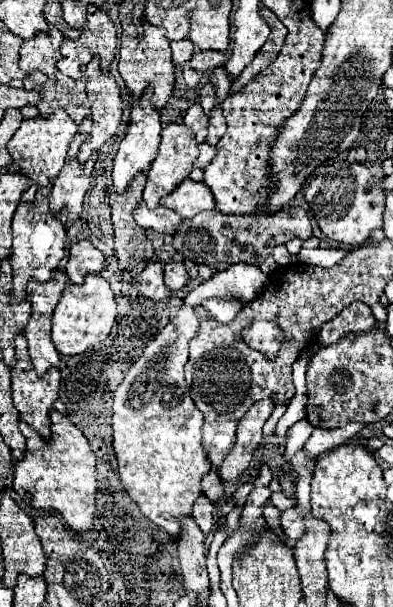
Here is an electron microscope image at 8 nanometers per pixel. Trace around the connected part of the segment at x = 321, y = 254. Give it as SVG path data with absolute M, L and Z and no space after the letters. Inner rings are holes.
M302 249L298 253L298 261L306 265L320 265L320 267L332 267L340 263L348 255L346 249Z

